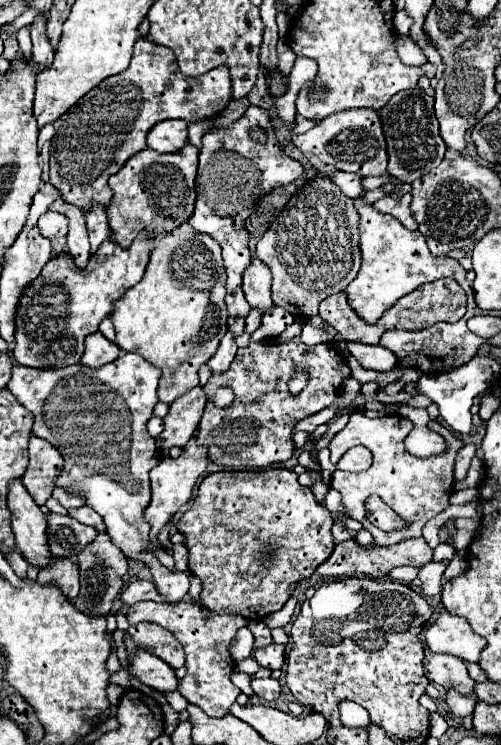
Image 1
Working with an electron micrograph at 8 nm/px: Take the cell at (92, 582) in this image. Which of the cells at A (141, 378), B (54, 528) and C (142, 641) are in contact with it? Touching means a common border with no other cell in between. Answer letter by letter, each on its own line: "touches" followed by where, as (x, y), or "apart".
A: touches (114, 542)
B: touches (86, 544)
C: apart

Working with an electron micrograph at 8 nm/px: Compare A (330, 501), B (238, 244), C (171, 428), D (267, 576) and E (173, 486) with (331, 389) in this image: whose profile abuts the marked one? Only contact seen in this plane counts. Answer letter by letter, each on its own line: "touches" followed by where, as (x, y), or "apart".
A: apart
B: apart
C: touches (199, 421)
D: touches (250, 469)
E: touches (204, 447)

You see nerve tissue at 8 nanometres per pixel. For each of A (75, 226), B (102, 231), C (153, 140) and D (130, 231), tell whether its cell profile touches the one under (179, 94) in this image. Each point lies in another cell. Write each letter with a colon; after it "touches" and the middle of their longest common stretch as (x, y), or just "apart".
A: touches (71, 203)
B: touches (95, 202)
C: touches (159, 123)
D: touches (117, 171)

